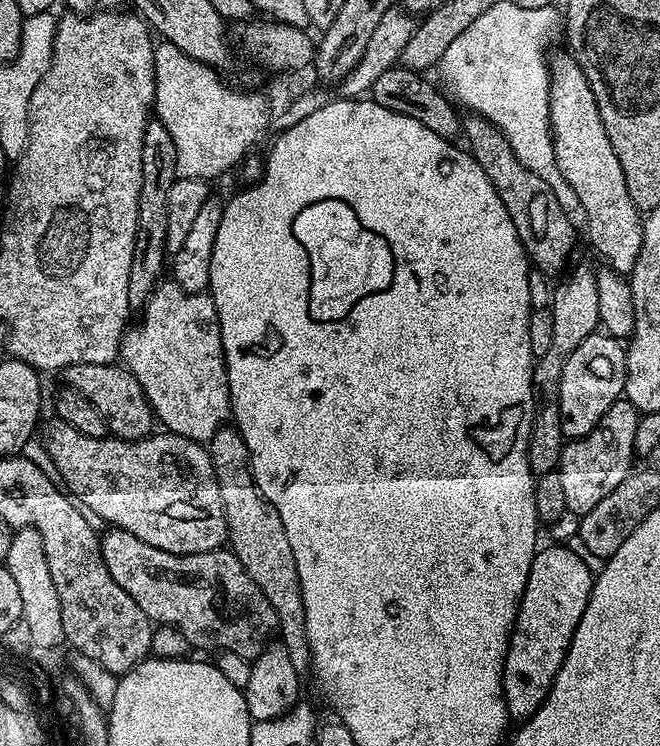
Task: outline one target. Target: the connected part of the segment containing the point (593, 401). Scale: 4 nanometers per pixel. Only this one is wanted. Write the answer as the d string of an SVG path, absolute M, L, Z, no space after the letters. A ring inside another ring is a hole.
M600 330L593 332L578 350L574 350L574 354L570 354L570 358L566 358L560 383L560 421L565 441L582 438L599 426L602 414L624 396L627 369L625 345L617 337Z

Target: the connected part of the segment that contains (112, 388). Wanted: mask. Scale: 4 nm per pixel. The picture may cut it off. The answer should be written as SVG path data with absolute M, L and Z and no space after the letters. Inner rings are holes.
M119 363L95 364L71 364L63 369L63 383L82 394L102 414L109 433L118 440L142 440L153 431L154 413L148 396L142 390L142 386L134 378L134 374Z

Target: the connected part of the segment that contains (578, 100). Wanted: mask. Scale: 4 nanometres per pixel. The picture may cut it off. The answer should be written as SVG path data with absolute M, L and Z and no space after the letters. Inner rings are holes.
M561 50L549 59L548 85L554 158L562 178L578 194L580 212L588 219L588 240L607 267L621 274L631 273L642 248L644 220L640 208L630 198L630 190L626 190L626 177L622 175L614 146L610 146L610 138L606 138L606 126L602 126L586 74L571 52Z

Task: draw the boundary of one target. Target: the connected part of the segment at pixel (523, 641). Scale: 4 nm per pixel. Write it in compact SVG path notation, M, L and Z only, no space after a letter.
M541 547L530 566L530 578L520 599L520 609L516 612L516 623L504 659L504 701L509 717L516 722L529 720L547 700L558 670L568 653L570 642L574 638L574 630L586 610L586 602L590 602L592 593L594 574L586 566L586 562L582 562L575 547L552 547L556 548Z

